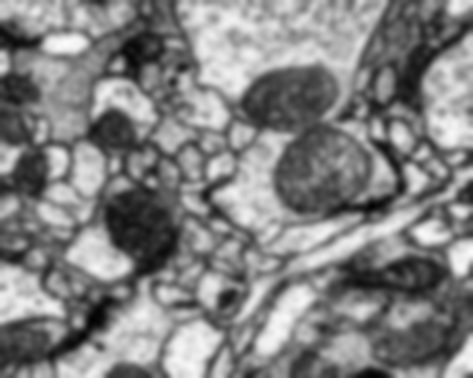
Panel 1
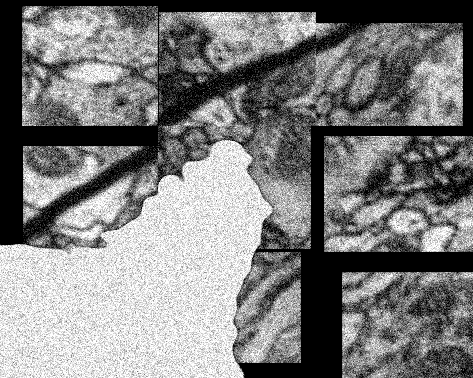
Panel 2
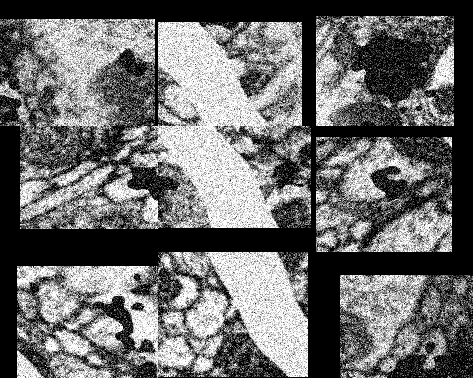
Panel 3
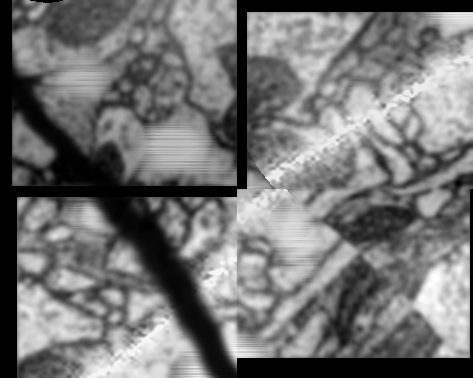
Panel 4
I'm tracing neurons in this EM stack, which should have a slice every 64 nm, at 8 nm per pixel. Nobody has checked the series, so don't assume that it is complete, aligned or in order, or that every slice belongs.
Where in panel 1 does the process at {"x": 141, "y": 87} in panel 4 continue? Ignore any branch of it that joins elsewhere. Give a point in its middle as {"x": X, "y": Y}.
{"x": 149, "y": 79}

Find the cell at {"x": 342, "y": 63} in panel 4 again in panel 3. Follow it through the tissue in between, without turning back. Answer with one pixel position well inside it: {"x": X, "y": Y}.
{"x": 432, "y": 306}

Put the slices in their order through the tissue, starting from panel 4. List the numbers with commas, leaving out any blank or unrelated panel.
4, 1, 2, 3

